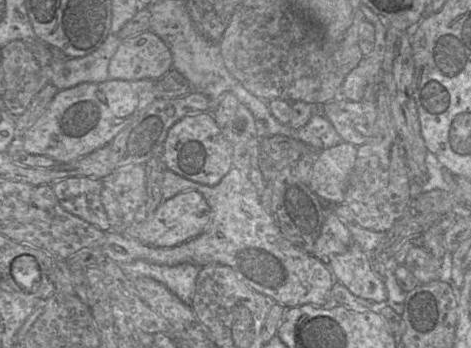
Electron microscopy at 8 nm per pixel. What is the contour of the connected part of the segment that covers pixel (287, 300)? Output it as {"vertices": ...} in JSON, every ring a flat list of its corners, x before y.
{"vertices":[[232,167,217,185,208,186,184,178,169,169,165,171,161,186,164,200,188,190,201,193,210,207,211,220,203,233,179,246,159,248,110,230,106,232,101,247,105,256,118,264,136,260,167,266,183,263,198,267,221,264,232,268,250,288,285,308,307,304,327,309,341,306,332,302,332,288,337,281,332,271,313,254,297,248,281,234,246,174]]}

